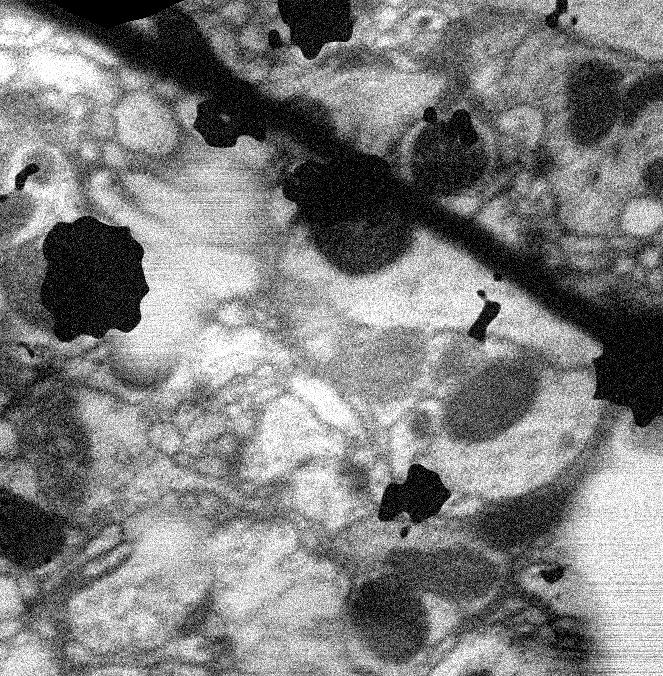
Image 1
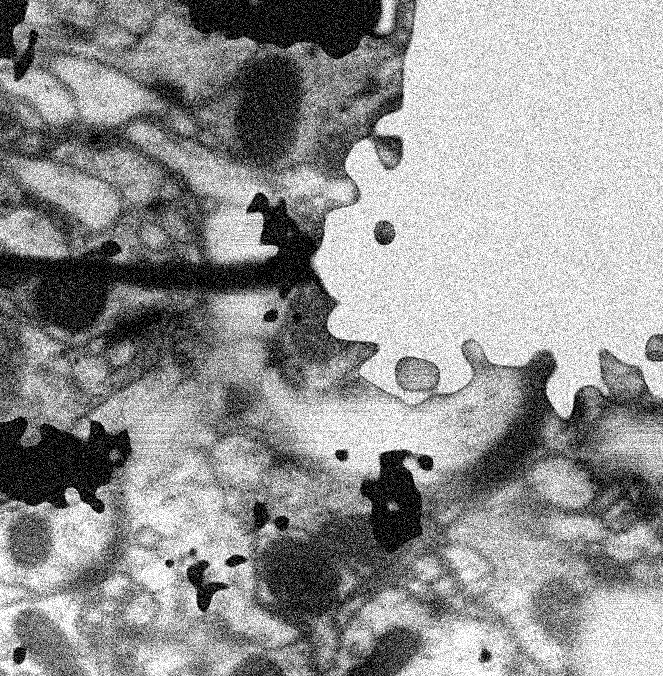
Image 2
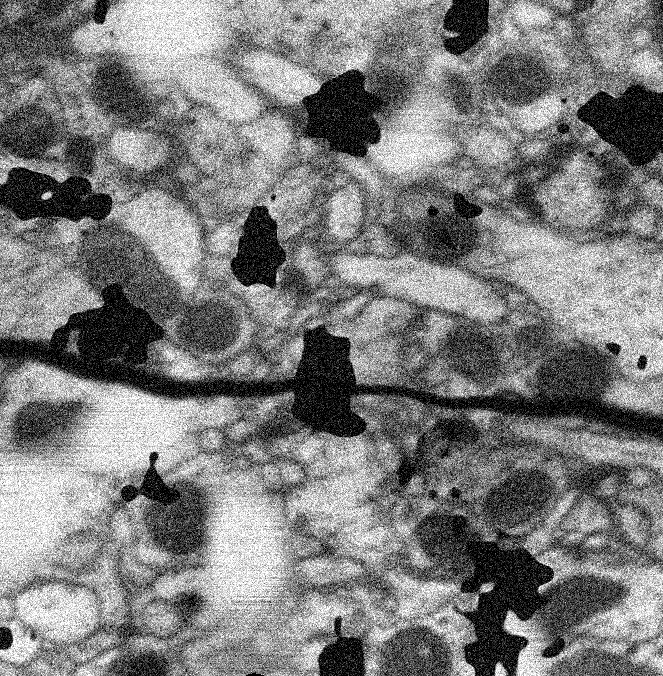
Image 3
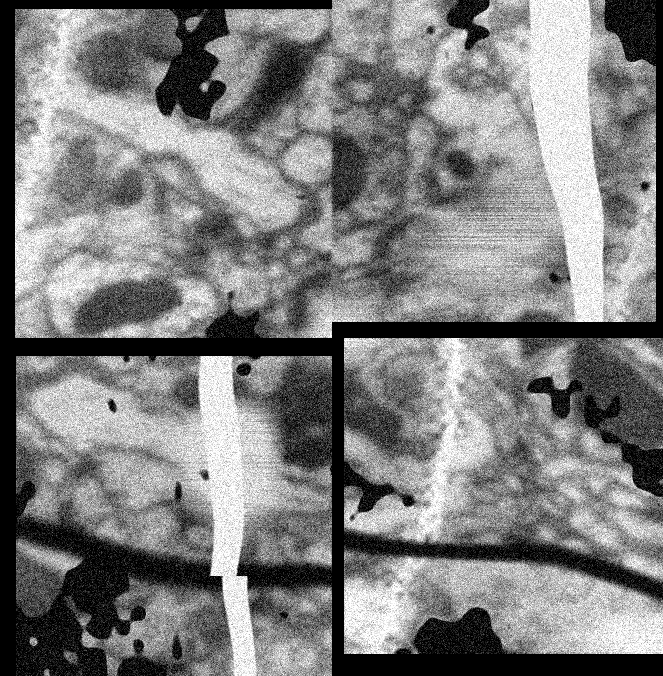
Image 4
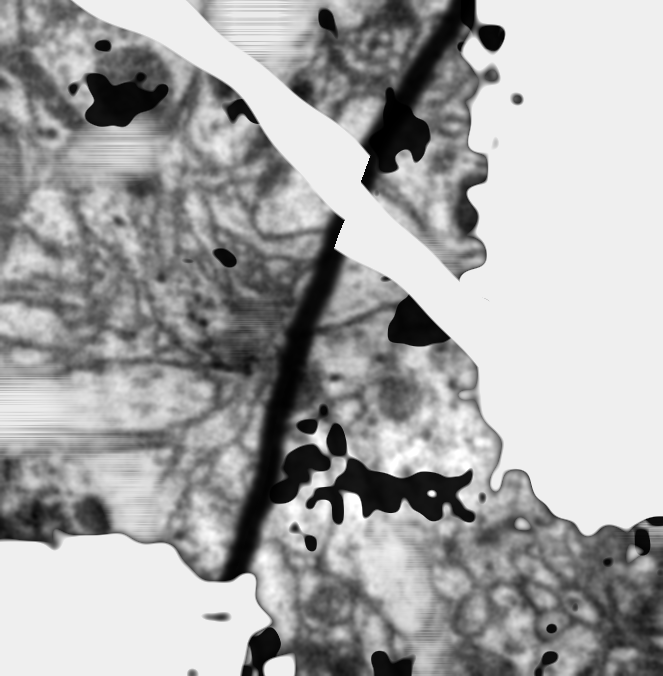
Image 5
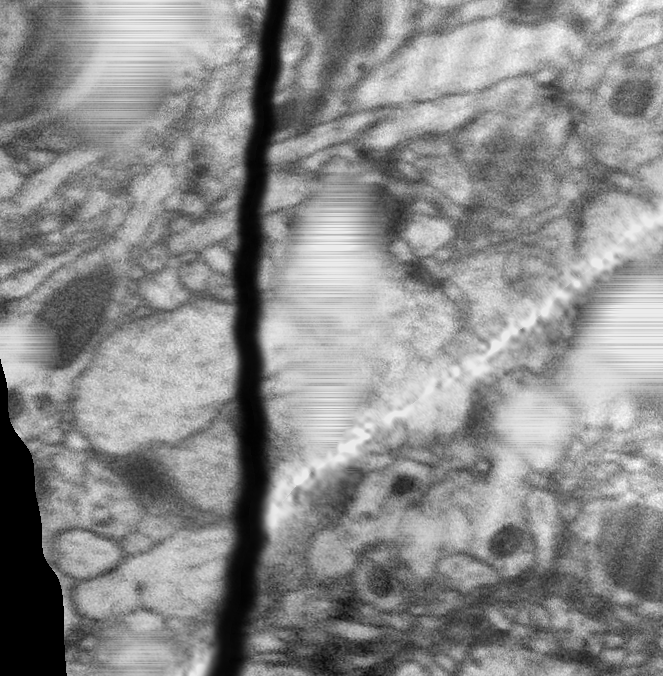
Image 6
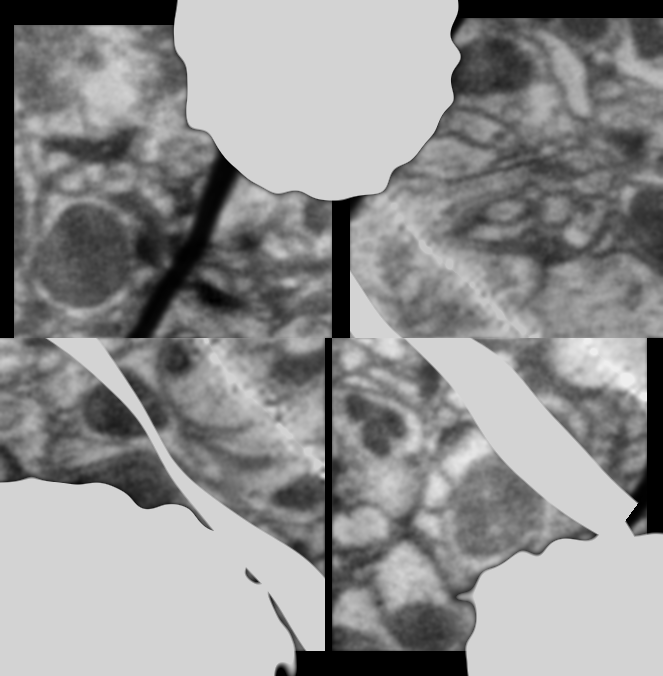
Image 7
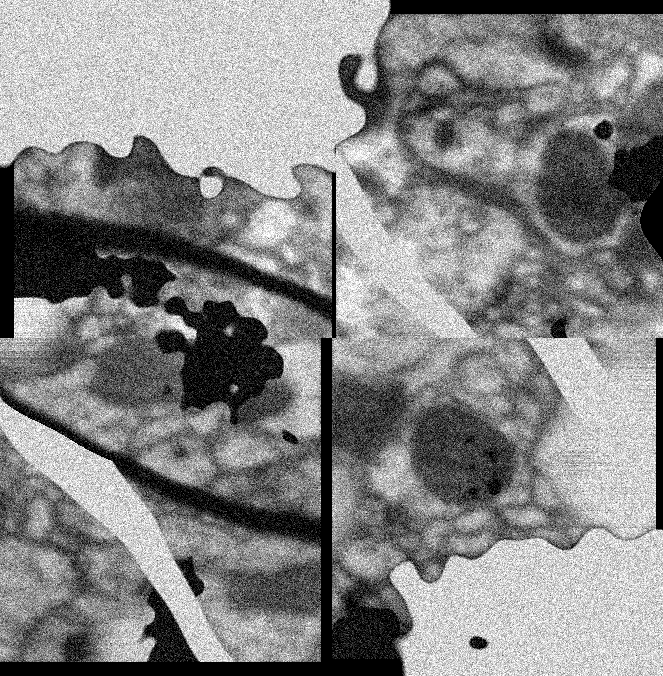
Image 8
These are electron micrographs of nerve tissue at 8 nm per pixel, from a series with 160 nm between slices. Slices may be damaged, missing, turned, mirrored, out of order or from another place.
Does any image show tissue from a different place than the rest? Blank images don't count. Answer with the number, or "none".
5

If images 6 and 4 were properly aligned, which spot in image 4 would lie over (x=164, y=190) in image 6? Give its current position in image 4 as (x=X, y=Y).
(x=562, y=490)

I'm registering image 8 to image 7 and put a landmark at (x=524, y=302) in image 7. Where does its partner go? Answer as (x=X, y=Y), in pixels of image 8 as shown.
(x=97, y=581)

